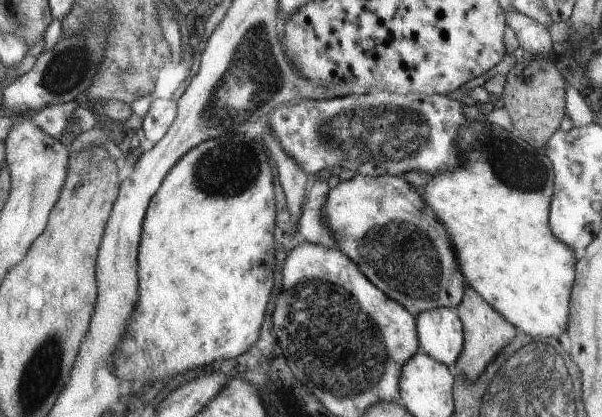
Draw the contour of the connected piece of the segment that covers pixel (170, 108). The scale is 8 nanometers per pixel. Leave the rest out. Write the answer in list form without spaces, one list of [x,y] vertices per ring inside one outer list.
[[[160,97],[151,101],[140,125],[146,146],[157,143],[165,135],[169,125],[175,119],[175,113],[177,113],[177,103],[174,103],[170,98]]]

